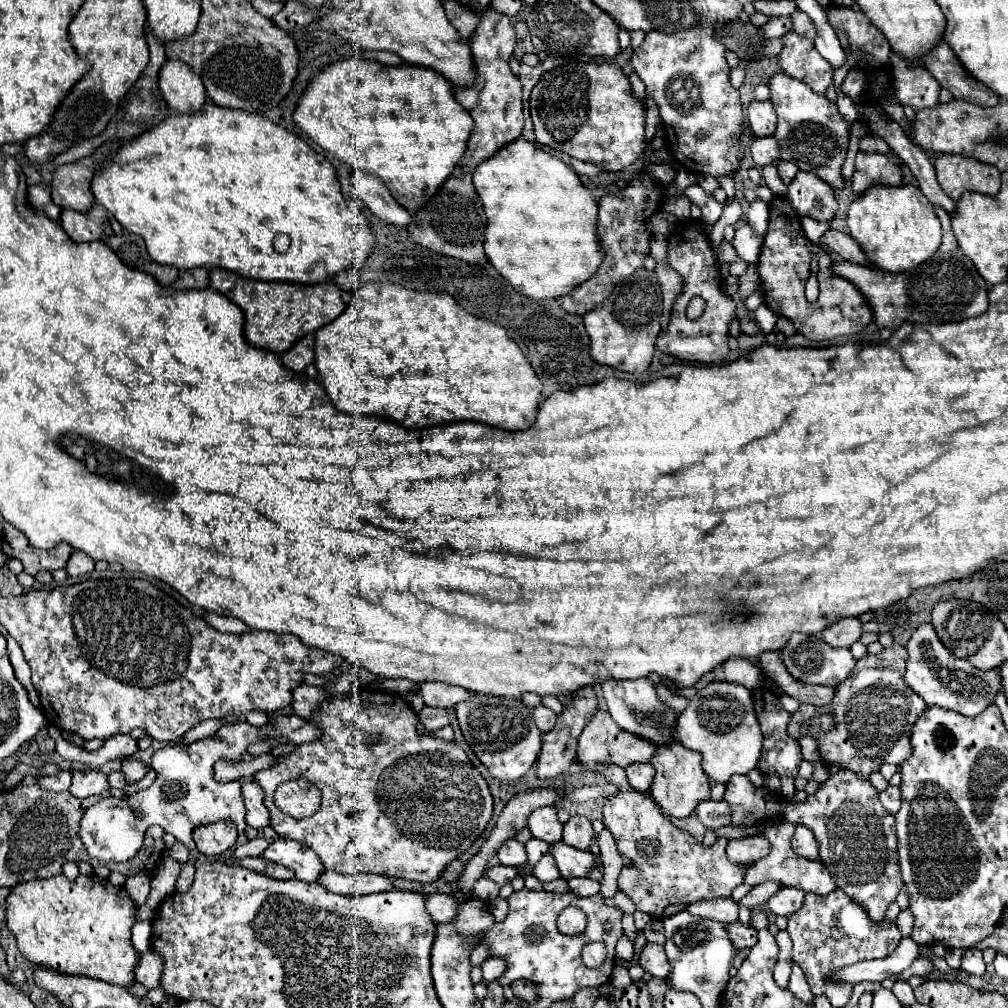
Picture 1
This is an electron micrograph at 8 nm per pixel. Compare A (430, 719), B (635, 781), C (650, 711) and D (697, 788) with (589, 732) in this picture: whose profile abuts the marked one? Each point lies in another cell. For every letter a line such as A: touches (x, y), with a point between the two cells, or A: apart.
A: apart
B: touches (637, 762)
C: touches (630, 730)
D: touches (654, 754)

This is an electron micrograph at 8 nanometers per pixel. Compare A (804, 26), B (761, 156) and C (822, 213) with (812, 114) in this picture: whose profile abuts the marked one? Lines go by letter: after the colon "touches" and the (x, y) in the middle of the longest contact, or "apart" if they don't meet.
A: apart
B: touches (778, 147)
C: touches (819, 177)

